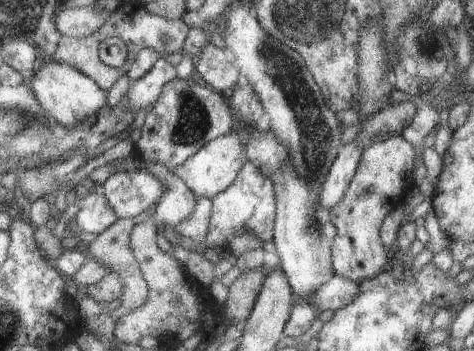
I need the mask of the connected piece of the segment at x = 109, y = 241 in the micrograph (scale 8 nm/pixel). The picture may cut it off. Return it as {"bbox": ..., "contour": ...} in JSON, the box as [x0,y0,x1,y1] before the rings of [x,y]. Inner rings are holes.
{"bbox":[89,219,151,319],"contour":[[[119,219],[111,229],[103,231],[93,243],[89,243],[89,251],[91,251],[93,259],[99,259],[99,261],[103,261],[105,265],[109,265],[111,271],[117,273],[119,279],[121,279],[121,283],[123,283],[121,307],[119,307],[115,313],[111,313],[111,315],[115,315],[117,319],[127,317],[129,313],[141,309],[141,307],[149,301],[149,293],[151,293],[151,287],[149,287],[149,283],[147,283],[147,279],[145,279],[145,275],[143,275],[143,271],[141,271],[141,265],[139,265],[139,261],[137,261],[133,249],[131,249],[131,237],[133,237],[133,231],[135,231],[135,227],[139,225],[139,221],[141,221],[141,219]]]}

